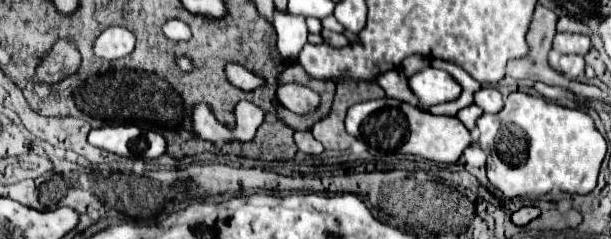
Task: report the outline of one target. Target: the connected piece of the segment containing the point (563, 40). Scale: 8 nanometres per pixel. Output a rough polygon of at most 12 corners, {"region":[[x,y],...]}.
{"region":[[556,34],[554,50],[560,54],[580,54],[592,42],[584,34]]}

